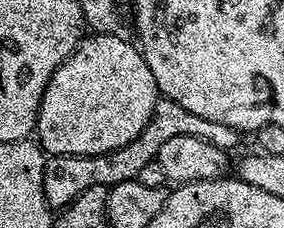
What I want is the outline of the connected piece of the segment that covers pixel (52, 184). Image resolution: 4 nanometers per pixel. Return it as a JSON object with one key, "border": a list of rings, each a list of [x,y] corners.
{"border":[[[164,97],[158,98],[153,116],[147,121],[145,128],[127,145],[102,155],[55,155],[46,158],[43,191],[50,208],[66,207],[71,201],[75,201],[75,197],[79,197],[79,193],[83,193],[83,189],[91,189],[91,185],[109,187],[114,183],[137,179],[143,165],[147,165],[147,161],[156,159],[159,149],[170,137],[203,137],[213,145],[233,149],[239,139],[239,133],[227,125],[219,125],[215,121],[203,121],[203,117],[187,113],[187,109],[183,109],[183,105],[175,105],[175,101]]]}

